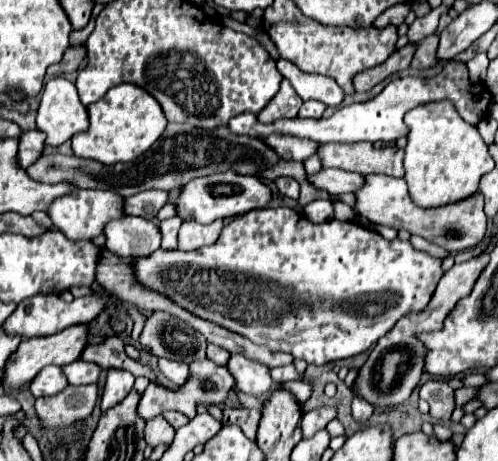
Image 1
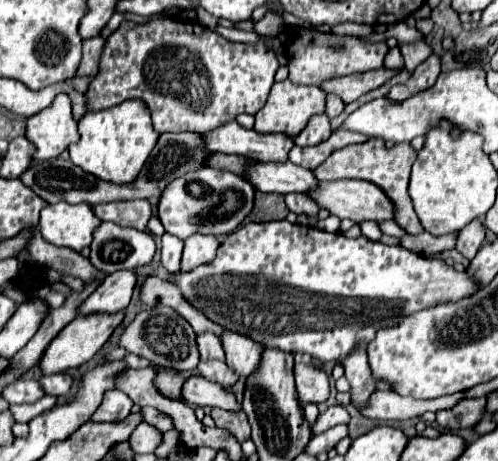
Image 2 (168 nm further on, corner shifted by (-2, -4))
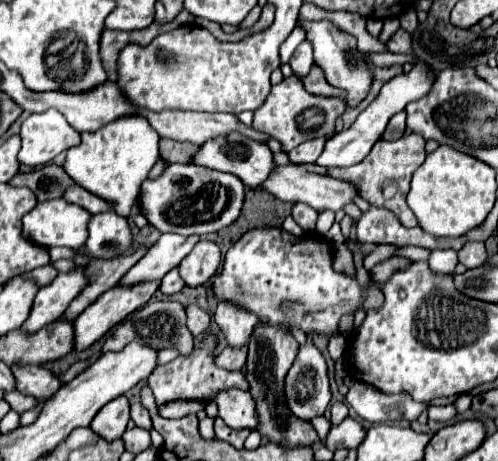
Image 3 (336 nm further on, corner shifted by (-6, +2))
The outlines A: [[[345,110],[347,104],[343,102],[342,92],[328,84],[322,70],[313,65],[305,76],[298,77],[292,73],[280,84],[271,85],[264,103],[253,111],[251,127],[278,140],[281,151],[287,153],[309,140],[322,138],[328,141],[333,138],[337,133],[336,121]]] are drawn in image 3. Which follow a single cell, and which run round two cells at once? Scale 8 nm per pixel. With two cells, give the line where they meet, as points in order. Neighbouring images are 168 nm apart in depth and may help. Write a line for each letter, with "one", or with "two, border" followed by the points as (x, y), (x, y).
A: two, border (300, 77), (302, 86), (309, 93), (341, 97)

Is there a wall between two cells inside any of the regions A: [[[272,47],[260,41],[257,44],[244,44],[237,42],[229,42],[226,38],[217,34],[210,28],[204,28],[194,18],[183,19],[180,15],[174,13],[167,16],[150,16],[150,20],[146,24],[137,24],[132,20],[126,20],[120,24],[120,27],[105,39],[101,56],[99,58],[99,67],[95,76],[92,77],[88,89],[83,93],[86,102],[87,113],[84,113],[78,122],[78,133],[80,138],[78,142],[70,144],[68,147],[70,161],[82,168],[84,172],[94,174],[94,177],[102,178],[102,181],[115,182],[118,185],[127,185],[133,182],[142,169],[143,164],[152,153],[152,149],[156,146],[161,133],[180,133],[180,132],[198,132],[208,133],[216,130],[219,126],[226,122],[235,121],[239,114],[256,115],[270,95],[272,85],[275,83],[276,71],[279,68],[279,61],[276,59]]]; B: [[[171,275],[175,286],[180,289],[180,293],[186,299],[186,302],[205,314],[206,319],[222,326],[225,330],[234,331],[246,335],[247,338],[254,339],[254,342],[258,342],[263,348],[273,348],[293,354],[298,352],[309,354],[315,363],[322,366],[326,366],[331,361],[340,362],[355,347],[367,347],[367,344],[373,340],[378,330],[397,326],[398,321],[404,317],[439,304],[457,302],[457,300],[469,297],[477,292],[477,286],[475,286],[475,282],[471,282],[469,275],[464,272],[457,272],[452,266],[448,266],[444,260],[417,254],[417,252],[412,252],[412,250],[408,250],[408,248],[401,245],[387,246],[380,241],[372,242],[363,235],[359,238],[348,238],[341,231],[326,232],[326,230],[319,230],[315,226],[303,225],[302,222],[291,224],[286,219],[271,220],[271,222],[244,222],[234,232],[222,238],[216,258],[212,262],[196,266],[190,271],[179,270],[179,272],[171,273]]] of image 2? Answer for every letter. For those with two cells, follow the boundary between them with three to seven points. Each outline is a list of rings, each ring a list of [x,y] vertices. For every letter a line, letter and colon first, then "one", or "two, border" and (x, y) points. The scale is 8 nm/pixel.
A: two, border (87, 112), (116, 105), (129, 98), (139, 98), (149, 110), (152, 125), (160, 133)
B: one

